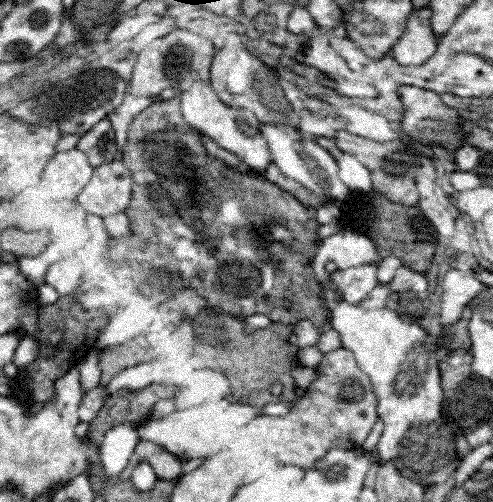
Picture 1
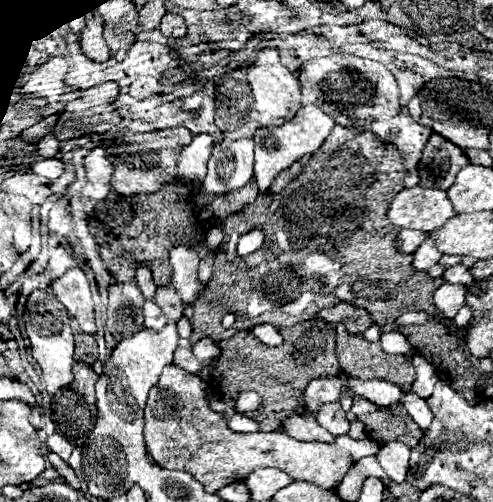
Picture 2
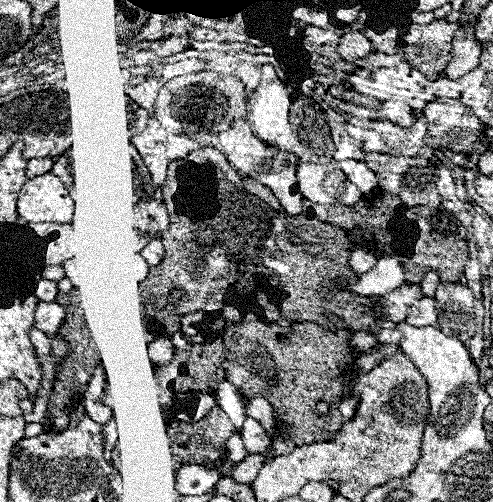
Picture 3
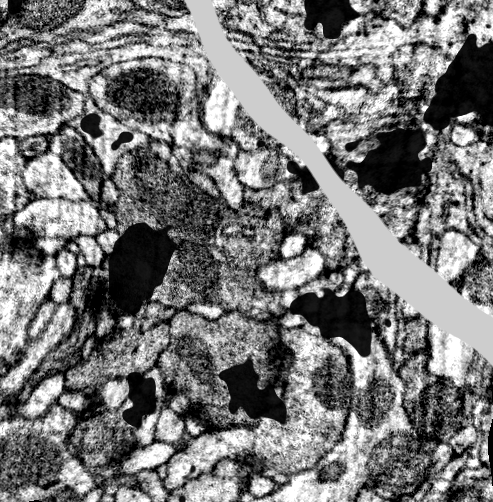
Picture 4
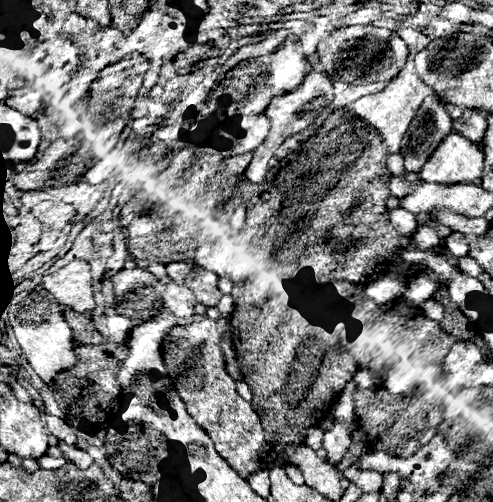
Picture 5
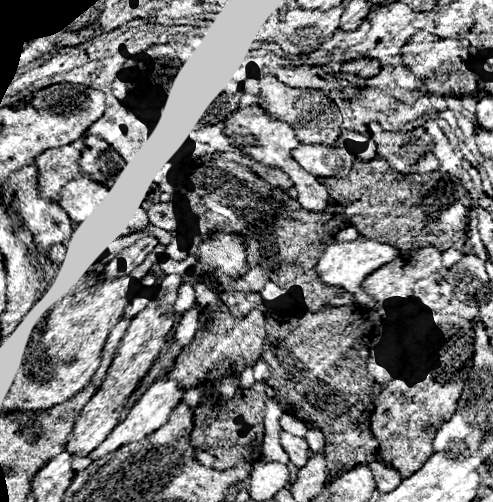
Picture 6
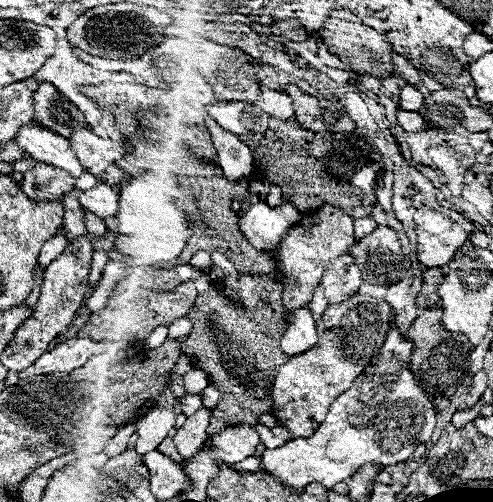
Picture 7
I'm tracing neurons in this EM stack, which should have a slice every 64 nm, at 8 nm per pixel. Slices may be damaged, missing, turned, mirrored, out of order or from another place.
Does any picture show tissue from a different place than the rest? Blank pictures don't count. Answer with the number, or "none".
none

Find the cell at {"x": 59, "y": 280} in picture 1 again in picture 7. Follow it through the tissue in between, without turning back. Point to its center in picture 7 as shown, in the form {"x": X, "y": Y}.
{"x": 53, "y": 248}

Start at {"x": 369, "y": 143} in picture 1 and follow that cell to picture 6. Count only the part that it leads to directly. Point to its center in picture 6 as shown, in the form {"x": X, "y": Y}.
{"x": 412, "y": 153}

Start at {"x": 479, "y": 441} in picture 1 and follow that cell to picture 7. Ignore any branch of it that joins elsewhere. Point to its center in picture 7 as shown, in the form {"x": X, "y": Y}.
{"x": 480, "y": 383}

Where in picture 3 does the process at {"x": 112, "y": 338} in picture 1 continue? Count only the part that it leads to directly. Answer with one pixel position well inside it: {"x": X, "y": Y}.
{"x": 159, "y": 352}

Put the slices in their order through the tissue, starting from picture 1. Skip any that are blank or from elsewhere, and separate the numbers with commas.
1, 2, 3, 4, 5, 6, 7

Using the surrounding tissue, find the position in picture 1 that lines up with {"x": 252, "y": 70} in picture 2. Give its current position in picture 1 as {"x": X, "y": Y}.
{"x": 244, "y": 57}

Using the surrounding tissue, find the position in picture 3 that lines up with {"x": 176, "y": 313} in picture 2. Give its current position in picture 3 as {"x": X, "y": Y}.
{"x": 396, "y": 302}

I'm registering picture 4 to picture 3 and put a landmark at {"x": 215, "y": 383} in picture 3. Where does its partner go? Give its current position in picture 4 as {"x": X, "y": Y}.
{"x": 145, "y": 368}

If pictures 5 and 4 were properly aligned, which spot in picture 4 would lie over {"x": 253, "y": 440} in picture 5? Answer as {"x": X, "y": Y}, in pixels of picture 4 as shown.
{"x": 270, "y": 443}

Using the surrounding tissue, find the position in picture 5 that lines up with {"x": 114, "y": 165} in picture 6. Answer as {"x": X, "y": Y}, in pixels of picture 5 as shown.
{"x": 421, "y": 135}

